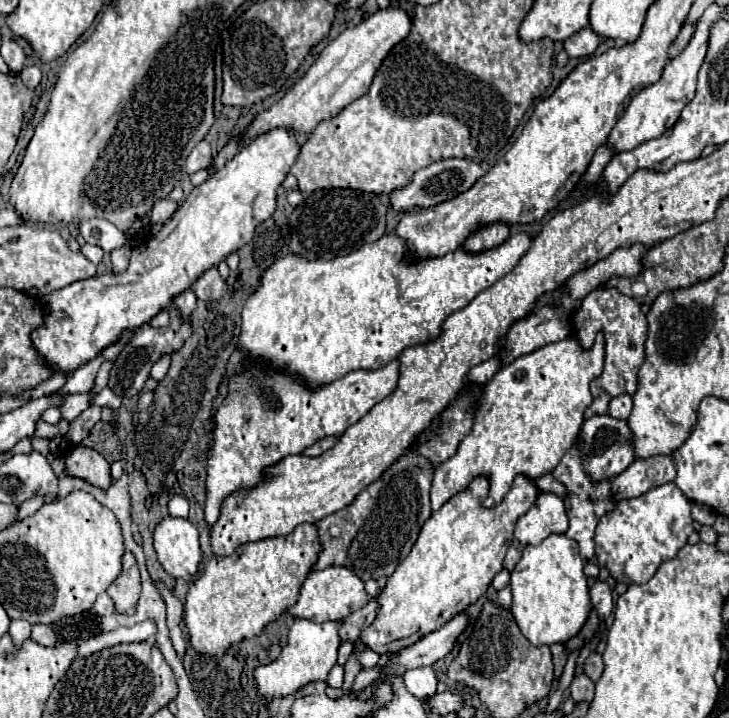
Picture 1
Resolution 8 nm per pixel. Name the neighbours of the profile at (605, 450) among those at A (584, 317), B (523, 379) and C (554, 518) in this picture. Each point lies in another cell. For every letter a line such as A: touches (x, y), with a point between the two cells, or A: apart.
A: touches (596, 415)
B: touches (580, 428)
C: apart

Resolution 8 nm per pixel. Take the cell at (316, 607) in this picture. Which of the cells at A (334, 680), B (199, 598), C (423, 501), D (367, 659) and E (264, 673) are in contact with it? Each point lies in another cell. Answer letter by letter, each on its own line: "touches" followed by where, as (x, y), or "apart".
A: apart
B: touches (298, 593)
C: touches (341, 565)
D: apart
E: touches (316, 621)

